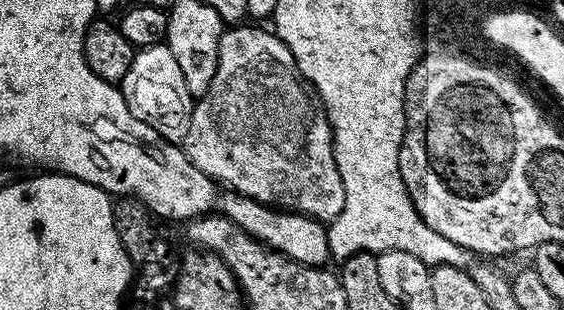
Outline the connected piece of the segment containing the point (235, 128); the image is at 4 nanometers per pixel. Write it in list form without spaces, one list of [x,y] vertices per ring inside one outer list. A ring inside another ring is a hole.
[[[233,25],[222,30],[219,41],[219,61],[215,69],[215,77],[207,93],[203,93],[193,104],[191,113],[191,129],[187,129],[187,137],[183,144],[185,155],[203,173],[207,173],[210,179],[217,180],[218,184],[226,188],[240,192],[241,195],[251,197],[260,203],[268,203],[270,207],[299,211],[302,215],[311,215],[314,219],[332,221],[339,217],[345,200],[343,189],[343,177],[339,177],[339,169],[335,165],[335,153],[333,152],[333,127],[329,124],[329,118],[317,91],[299,73],[299,65],[295,65],[295,57],[291,49],[272,30],[264,31],[261,27],[245,27],[246,25]]]

